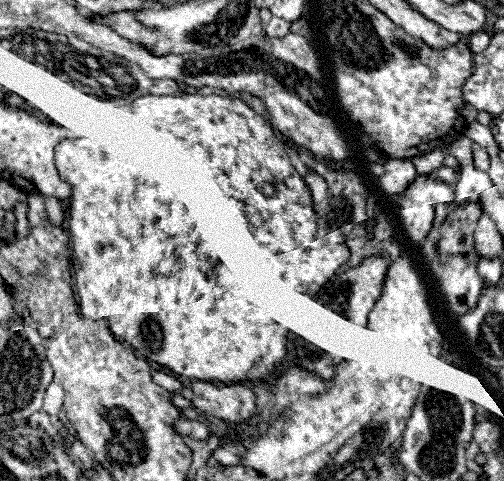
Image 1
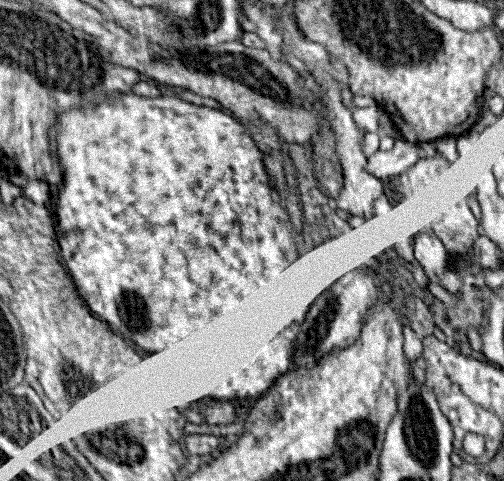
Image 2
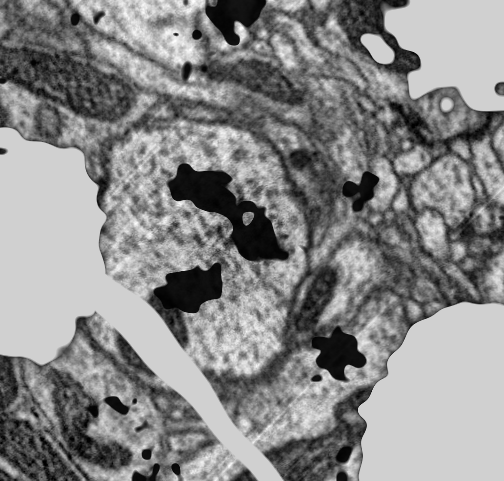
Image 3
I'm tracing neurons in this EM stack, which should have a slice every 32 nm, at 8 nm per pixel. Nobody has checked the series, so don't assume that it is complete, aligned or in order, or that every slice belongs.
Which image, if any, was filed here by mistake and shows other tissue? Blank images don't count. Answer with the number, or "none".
none

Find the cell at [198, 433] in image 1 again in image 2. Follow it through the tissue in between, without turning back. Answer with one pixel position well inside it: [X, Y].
[199, 445]

